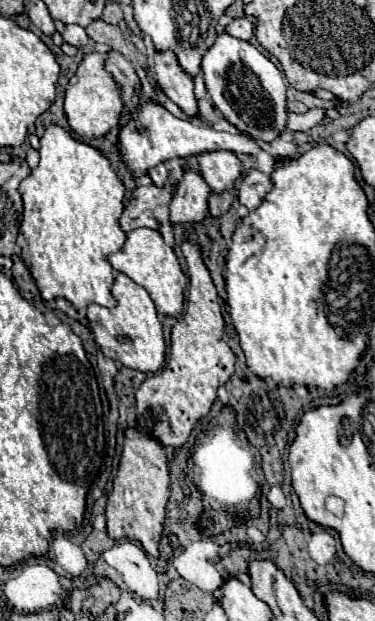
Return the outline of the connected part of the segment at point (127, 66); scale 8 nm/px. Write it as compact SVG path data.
M109 50L109 58L105 62L105 68L115 76L115 80L121 84L122 88L131 88L136 90L136 86L140 85L140 80L136 75L133 64L129 60L125 60L119 52Z

